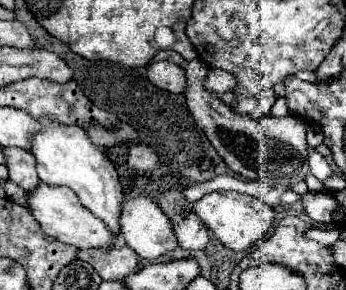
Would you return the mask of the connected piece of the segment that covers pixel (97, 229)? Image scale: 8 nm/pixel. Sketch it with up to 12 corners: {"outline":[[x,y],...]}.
{"outline":[[38,184],[26,208],[40,228],[76,248],[114,236],[70,188]]}

